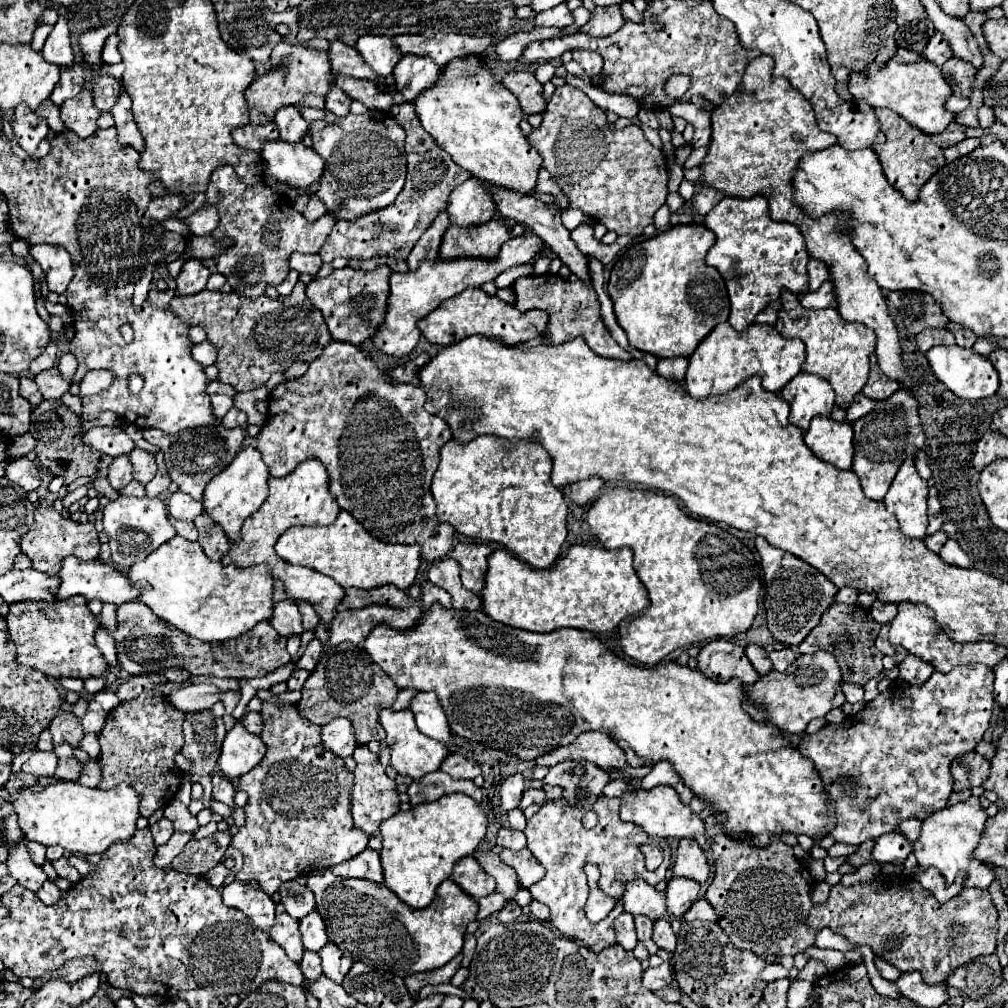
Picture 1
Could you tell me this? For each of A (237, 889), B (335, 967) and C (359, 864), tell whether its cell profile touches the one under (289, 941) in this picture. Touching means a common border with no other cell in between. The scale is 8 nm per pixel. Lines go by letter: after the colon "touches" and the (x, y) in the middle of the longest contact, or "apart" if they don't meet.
A: touches (273, 920)
B: apart
C: apart

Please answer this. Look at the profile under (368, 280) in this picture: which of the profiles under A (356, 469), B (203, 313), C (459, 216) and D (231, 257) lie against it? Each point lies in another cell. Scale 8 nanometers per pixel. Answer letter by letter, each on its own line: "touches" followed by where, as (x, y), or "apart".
A: touches (347, 342)
B: touches (320, 311)
C: apart
D: apart

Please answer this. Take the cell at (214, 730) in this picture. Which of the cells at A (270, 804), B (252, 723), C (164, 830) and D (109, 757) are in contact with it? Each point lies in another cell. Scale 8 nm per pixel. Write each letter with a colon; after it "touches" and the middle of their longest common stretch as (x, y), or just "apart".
A: apart
B: apart
C: apart
D: touches (183, 733)

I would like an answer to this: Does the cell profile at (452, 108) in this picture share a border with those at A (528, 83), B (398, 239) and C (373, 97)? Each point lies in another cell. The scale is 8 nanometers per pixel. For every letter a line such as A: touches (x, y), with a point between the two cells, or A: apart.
A: touches (514, 95)
B: touches (438, 144)
C: apart

